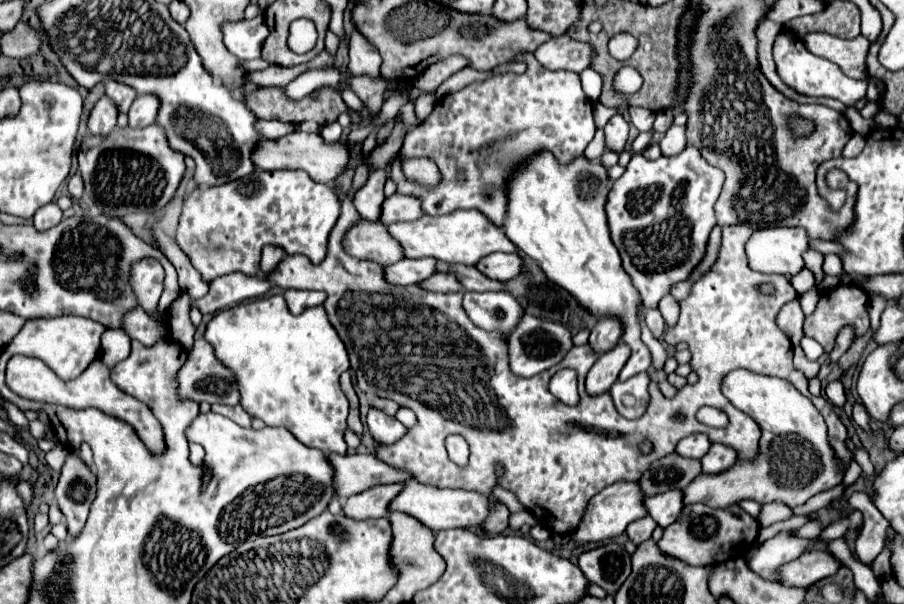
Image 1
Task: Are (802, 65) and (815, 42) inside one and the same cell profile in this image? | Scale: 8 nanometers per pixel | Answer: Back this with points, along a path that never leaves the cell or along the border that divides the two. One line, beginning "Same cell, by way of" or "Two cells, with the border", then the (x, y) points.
Two cells, with the border (801, 38), (808, 54), (831, 60), (834, 64), (840, 66), (846, 76), (857, 81), (865, 80), (869, 76)

